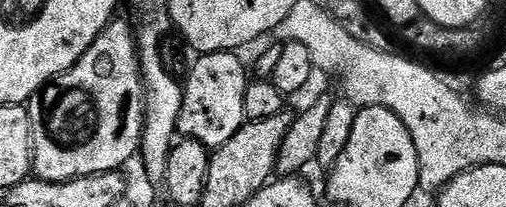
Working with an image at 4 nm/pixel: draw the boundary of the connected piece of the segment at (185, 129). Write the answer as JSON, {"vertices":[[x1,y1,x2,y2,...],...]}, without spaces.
{"vertices":[[236,52,203,53,189,69,189,78,183,81,183,107,179,111,178,134,190,141,203,143,211,151,223,147,245,125,243,103,247,100,250,70,240,61]]}

